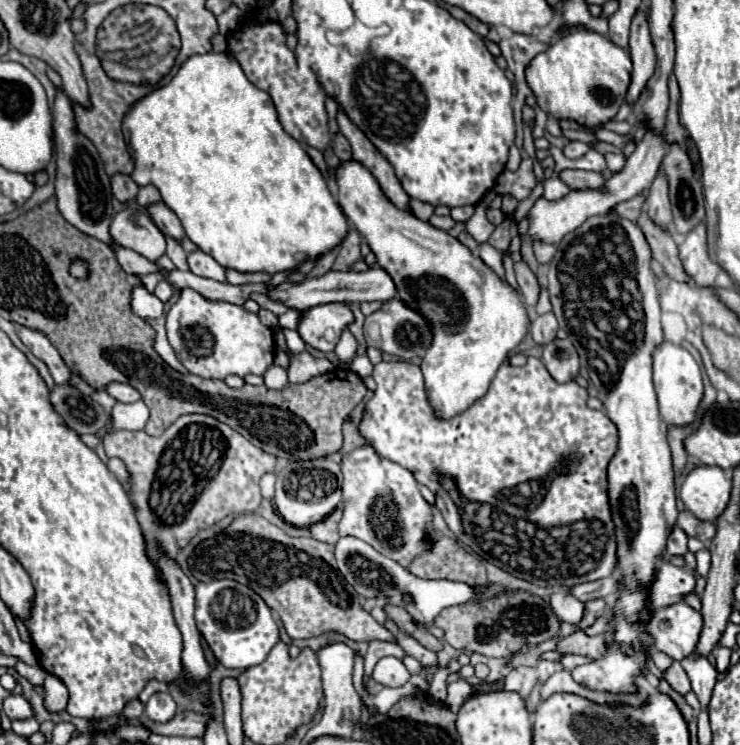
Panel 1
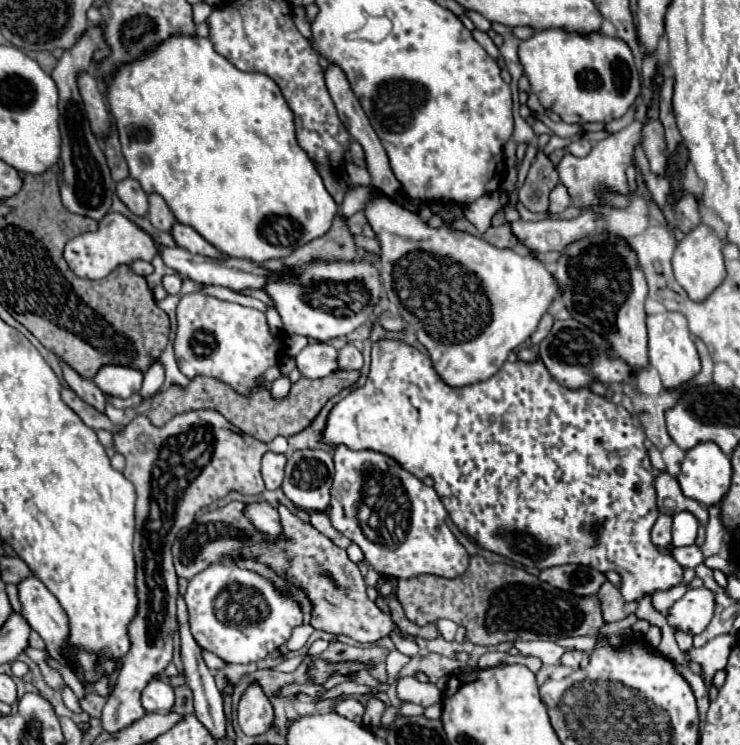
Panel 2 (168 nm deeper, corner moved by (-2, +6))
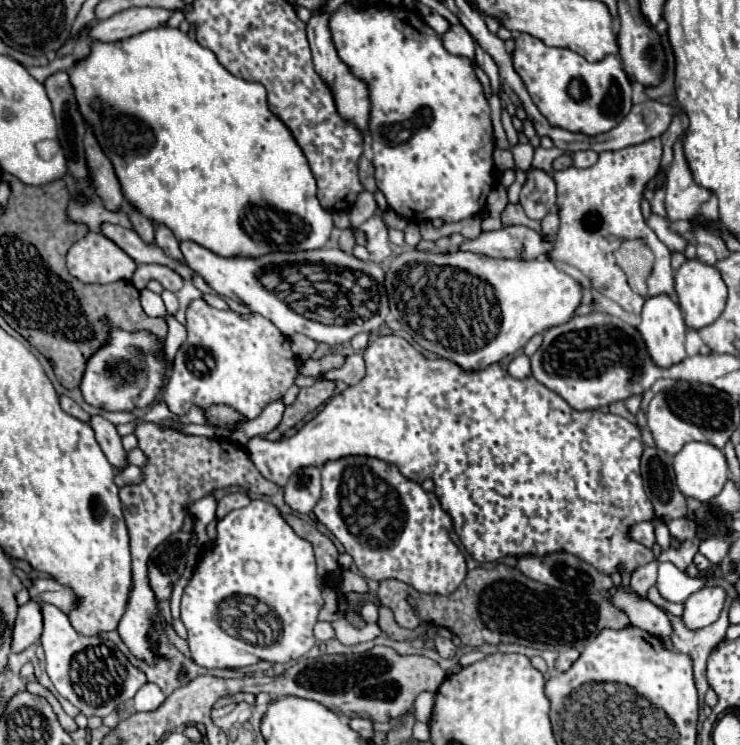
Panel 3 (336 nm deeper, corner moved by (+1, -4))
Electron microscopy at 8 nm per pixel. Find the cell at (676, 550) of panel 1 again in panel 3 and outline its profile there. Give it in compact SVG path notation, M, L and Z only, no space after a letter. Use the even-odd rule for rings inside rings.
M644 521L644 523L636 523L628 529L628 537L632 541L638 541L646 547L652 547L656 543L656 535L654 535L654 527L650 521Z

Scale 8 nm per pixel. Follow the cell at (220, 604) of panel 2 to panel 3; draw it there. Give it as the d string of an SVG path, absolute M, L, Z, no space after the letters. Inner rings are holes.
M254 499L248 507L234 509L218 521L216 539L198 557L196 569L184 589L180 619L188 629L192 659L200 667L232 669L248 667L258 661L290 663L300 659L316 643L312 629L322 605L322 583L312 543L294 533L276 505L266 499Z

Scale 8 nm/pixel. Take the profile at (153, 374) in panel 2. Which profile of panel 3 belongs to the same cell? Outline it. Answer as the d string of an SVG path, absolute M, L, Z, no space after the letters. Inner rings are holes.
M168 317L166 321L168 321L166 357L168 357L168 361L172 361L176 351L178 351L180 345L184 343L184 339L186 339L186 325L178 323L174 317Z

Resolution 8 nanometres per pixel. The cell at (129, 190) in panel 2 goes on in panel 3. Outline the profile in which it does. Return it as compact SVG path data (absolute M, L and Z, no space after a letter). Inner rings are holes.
M132 209L130 221L132 221L132 225L134 225L134 231L140 235L140 239L142 239L144 243L152 245L152 243L154 243L154 225L152 225L152 221L146 219L146 217L144 217L140 211L136 211L136 209Z

